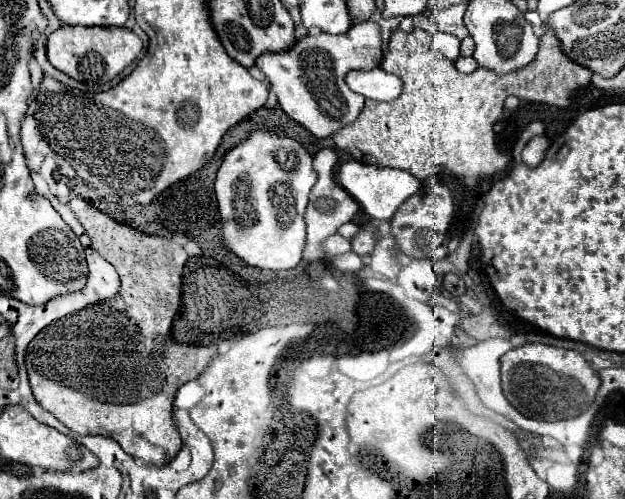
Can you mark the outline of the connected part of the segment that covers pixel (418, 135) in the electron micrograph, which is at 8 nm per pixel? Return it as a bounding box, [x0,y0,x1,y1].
[333,29,593,183]

